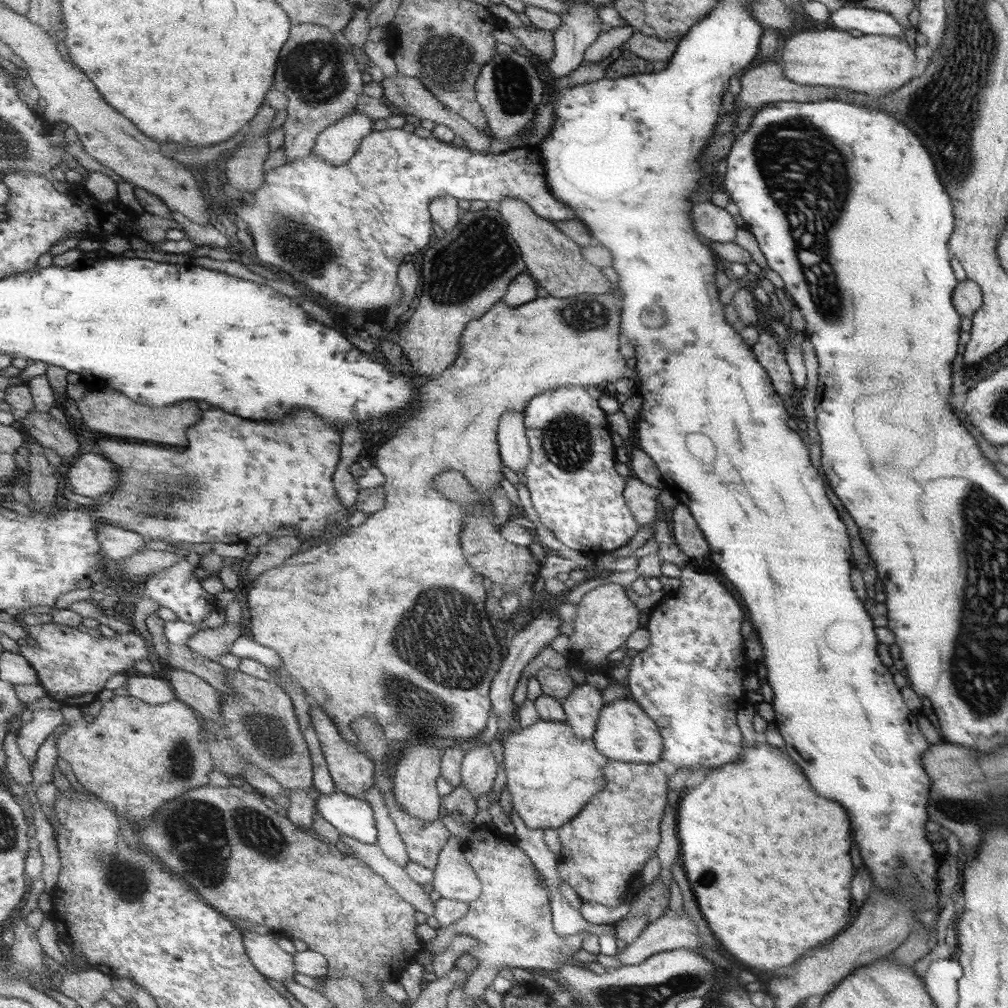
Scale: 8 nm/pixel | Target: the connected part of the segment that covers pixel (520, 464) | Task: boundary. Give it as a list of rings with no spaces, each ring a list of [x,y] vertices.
[[[507,413],[498,431],[502,462],[513,472],[525,473],[532,459],[532,448],[525,427],[525,413]]]

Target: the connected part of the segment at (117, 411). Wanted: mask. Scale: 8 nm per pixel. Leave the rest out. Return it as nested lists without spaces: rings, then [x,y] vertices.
[[[92,388],[85,399],[76,403],[77,408],[83,413],[83,423],[92,432],[99,436],[121,436],[121,438],[137,438],[147,442],[163,442],[171,446],[189,446],[187,440],[187,428],[201,422],[203,410],[197,402],[181,402],[167,408],[153,408],[153,406],[141,406],[121,394],[119,390],[105,390],[97,392]]]

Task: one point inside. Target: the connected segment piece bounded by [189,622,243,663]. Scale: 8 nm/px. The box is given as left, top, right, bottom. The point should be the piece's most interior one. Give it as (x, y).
(212, 643)

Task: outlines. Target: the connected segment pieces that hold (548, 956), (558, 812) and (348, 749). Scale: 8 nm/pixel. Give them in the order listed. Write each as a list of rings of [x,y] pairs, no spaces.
[[[487,826],[495,835],[495,840],[486,841],[478,844],[470,844],[467,846],[466,858],[473,866],[479,880],[483,884],[481,897],[470,904],[471,908],[467,912],[467,916],[461,921],[457,921],[450,927],[440,927],[438,936],[431,942],[425,944],[428,950],[434,950],[435,954],[445,952],[449,945],[460,935],[468,934],[476,938],[480,945],[471,947],[468,950],[480,962],[479,970],[473,975],[469,975],[468,981],[464,984],[466,992],[466,1001],[474,1006],[476,998],[483,998],[485,988],[491,987],[495,978],[499,976],[499,971],[502,969],[519,968],[525,971],[545,970],[557,971],[562,964],[571,964],[579,969],[589,971],[587,963],[572,961],[571,956],[581,950],[581,941],[583,935],[587,934],[586,930],[576,932],[572,935],[560,936],[552,925],[551,906],[547,902],[547,891],[541,885],[539,871],[534,866],[534,863],[529,858],[529,855],[517,844],[515,836],[500,834],[496,829]]]
[[[539,718],[529,727],[504,734],[507,786],[513,795],[514,809],[530,829],[557,829],[575,818],[584,806],[606,785],[604,766],[609,758],[597,752],[592,739],[581,740],[565,721]]]
[[[315,700],[312,702],[311,714],[314,727],[320,738],[323,752],[326,754],[328,769],[337,789],[349,796],[355,796],[359,800],[366,800],[366,792],[371,790],[375,784],[375,763],[367,754],[362,753],[355,745],[346,741],[323,707]]]

